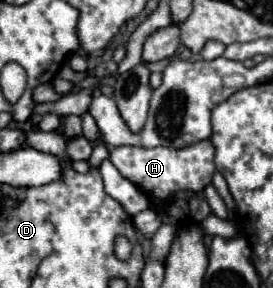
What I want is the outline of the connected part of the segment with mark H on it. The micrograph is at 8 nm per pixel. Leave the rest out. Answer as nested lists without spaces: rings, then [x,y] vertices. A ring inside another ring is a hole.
[[[201,140],[197,144],[185,148],[137,148],[137,146],[117,146],[111,148],[109,158],[115,168],[135,186],[139,186],[153,200],[167,200],[179,190],[203,190],[211,184],[211,176],[215,174],[213,164],[213,144],[209,140]]]

